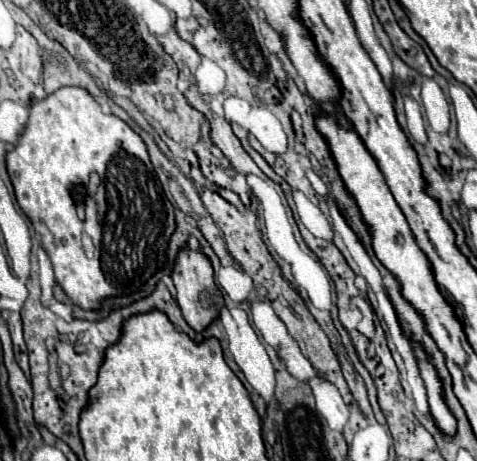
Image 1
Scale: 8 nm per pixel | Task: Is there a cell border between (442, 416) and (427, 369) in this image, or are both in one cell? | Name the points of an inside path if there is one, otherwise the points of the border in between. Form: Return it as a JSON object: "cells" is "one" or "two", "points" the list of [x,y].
{"cells":"one","points":[[433,393]]}

